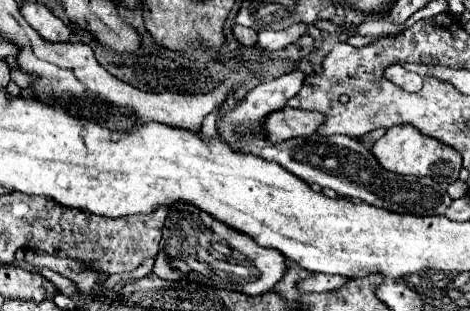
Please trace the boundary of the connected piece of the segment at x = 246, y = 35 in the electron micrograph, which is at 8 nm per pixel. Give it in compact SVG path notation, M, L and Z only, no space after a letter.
M233 25L231 33L245 47L253 47L257 43L257 31L253 31L253 29L247 29L247 27L241 27L241 25Z

